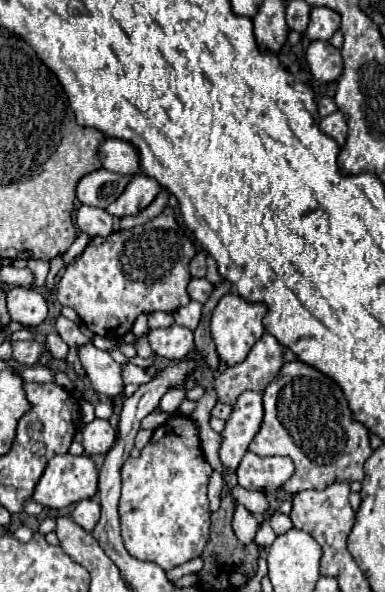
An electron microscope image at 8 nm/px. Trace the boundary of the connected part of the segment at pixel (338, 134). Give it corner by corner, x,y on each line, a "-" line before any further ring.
340,110
334,112
334,114
330,114
330,116
326,116
326,118
322,118
320,130
322,130
324,134
332,136
340,146
342,146
342,144
346,142
346,138
348,138
348,124
346,124
344,114
342,114

